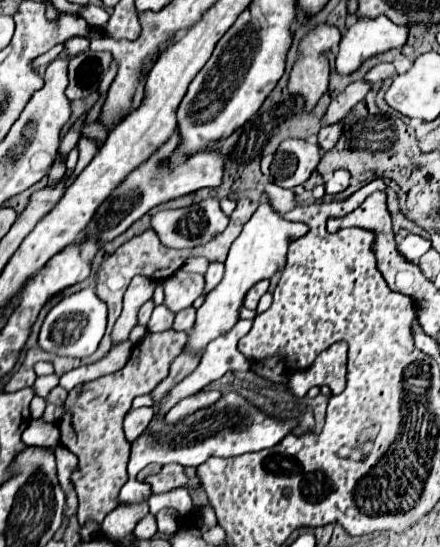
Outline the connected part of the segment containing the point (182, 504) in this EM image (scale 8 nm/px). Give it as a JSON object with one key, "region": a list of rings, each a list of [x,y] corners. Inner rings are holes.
{"region":[[[178,488],[170,492],[152,495],[148,500],[148,504],[150,513],[153,515],[168,507],[176,509],[182,516],[193,509],[191,495],[186,488]]]}

